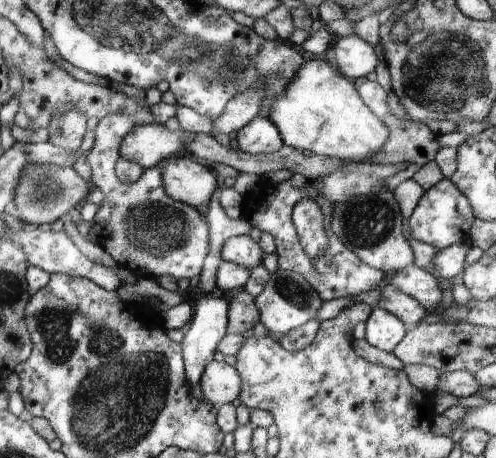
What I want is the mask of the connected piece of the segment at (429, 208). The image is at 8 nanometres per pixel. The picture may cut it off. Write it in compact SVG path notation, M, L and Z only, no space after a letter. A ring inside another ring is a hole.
M444 176L442 180L425 191L410 217L410 228L414 238L431 244L439 251L467 238L467 232L475 219L468 199L458 187Z

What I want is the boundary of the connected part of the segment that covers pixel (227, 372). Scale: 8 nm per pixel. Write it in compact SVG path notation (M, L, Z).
M225 361L209 362L199 380L202 396L217 408L232 403L241 394L240 384L244 384L240 375L236 367L228 366Z

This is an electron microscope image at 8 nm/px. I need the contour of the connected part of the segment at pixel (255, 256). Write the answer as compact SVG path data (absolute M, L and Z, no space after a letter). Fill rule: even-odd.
M234 235L222 245L221 260L253 269L260 266L262 251L250 235Z

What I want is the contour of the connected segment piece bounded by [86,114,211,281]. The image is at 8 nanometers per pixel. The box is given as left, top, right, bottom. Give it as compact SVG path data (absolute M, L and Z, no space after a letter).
M111 114L101 118L96 126L95 143L86 160L91 168L91 182L102 190L104 200L98 205L87 239L104 250L108 249L105 251L137 279L168 275L177 281L180 278L190 280L202 272L202 264L210 248L208 222L196 207L178 202L168 195L160 166L145 169L144 174L133 183L123 182L117 176L118 148L130 130L137 126L132 119L127 115Z

